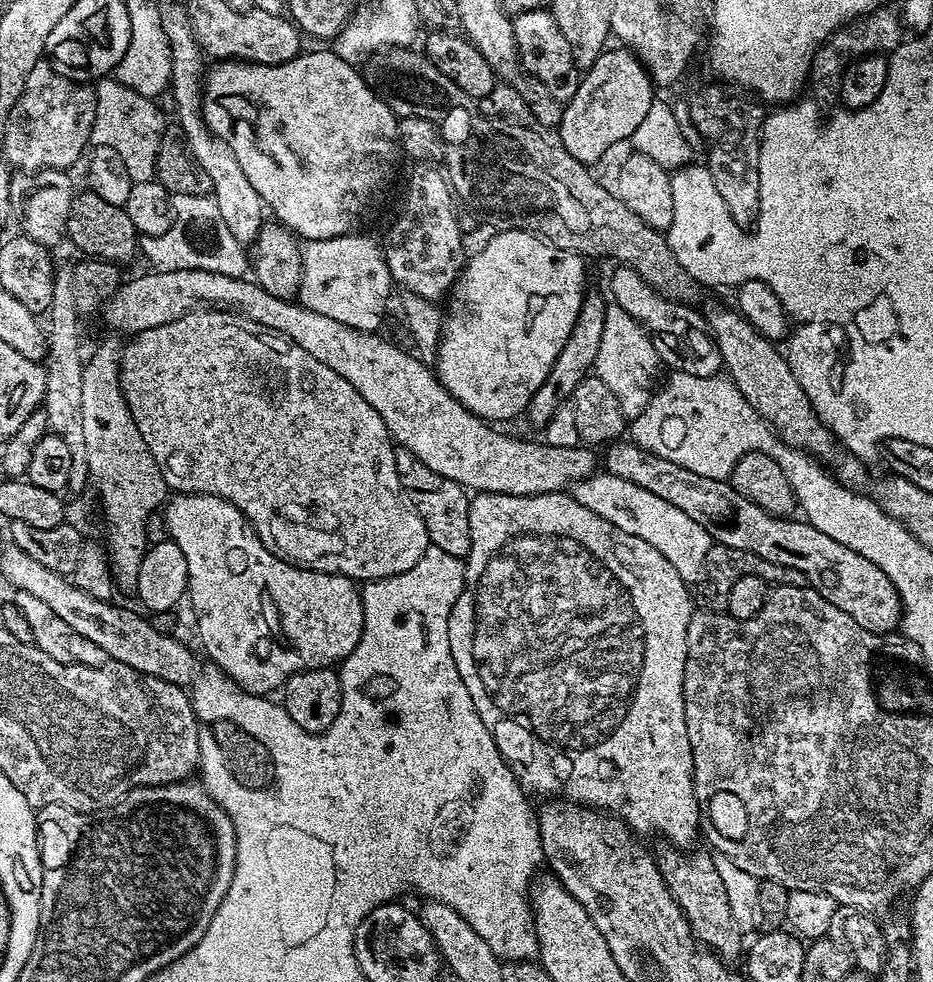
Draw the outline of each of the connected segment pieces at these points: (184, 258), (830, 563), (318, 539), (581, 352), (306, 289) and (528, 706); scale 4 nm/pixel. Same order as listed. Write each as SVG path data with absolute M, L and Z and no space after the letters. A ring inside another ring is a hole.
M176 195L170 200L172 213L169 230L162 236L142 236L141 253L150 260L157 271L173 272L180 269L200 269L210 273L226 274L242 278L249 269L247 251L227 229L218 204L213 197L200 195Z
M627 439L609 443L603 452L602 468L607 475L617 476L633 489L641 488L644 491L641 493L674 505L682 514L694 518L702 530L712 535L715 543L734 546L734 550L750 550L750 554L758 554L758 558L766 558L766 562L774 562L790 570L802 570L811 588L822 594L826 602L834 602L838 610L846 610L858 626L876 632L876 624L895 625L899 621L902 615L900 596L890 578L886 578L886 574L882 574L870 558L854 554L854 550L842 546L842 542L834 542L834 538L822 534L822 530L813 524L800 518L771 516L762 510L762 506L754 506L750 498L742 498L728 480L694 474L694 470L686 470L653 452L647 452Z
M197 310L187 312L185 316L169 324L137 332L131 339L129 344L123 345L120 354L120 388L124 391L130 414L138 426L138 434L142 434L142 442L146 442L148 448L160 442L160 460L188 460L188 456L196 456L196 460L200 460L200 452L192 452L200 436L196 436L196 432L184 432L184 428L188 428L188 424L184 424L184 420L188 420L188 408L192 408L192 416L196 416L200 408L254 408L248 410L252 414L250 418L260 416L256 408L268 408L268 416L264 418L272 425L275 434L275 441L272 442L273 464L156 464L169 489L180 494L206 493L208 496L218 496L230 501L242 510L258 538L266 546L266 550L270 550L270 554L282 558L282 562L290 562L306 570L345 576L357 582L371 582L410 570L410 566L414 566L414 562L418 562L418 558L426 554L430 547L426 526L420 515L412 509L400 487L395 466L396 448L392 435L386 430L386 422L378 418L378 410L374 410L374 406L370 406L370 402L366 402L366 398L362 398L362 394L358 394L358 390L354 390L354 386L350 386L350 382L346 382L342 374L334 374L334 370L326 366L326 362L318 362L314 354L302 350L302 346L294 343L285 332L272 330L254 320L247 320L245 316L231 310Z
M592 290L585 293L582 308L578 312L578 319L570 332L570 337L566 340L566 345L562 348L562 353L558 354L550 374L546 376L542 386L535 391L534 398L530 400L525 409L525 417L528 416L529 422L536 427L536 430L542 430L548 424L558 406L564 404L571 397L578 382L584 380L591 373L602 342L607 305L607 301L603 300L598 293L592 292Z
M335 236L325 240L310 240L303 245L300 253L300 296L299 303L305 308L314 310L318 314L326 314L326 318L334 318L346 326L355 328L367 326L369 329L379 329L384 320L384 311L388 308L388 295L394 289L394 281L387 260L384 257L385 249L375 244L368 236Z
M567 491L547 492L537 496L511 496L510 494L498 494L497 492L481 492L478 498L473 499L468 505L470 514L470 550L464 560L464 589L452 607L452 613L448 619L448 633L450 634L450 654L454 654L454 666L458 666L458 674L462 682L466 682L466 690L470 690L470 698L474 698L474 706L486 722L486 726L492 731L494 742L498 746L500 756L512 768L512 773L516 775L520 782L520 787L525 793L533 794L537 792L544 798L563 798L565 801L581 806L587 806L593 810L603 810L608 814L615 814L619 819L625 821L633 833L641 837L648 836L651 832L657 832L660 836L668 839L667 843L672 846L688 846L695 836L700 832L700 813L702 811L700 803L696 800L696 784L692 781L692 751L690 750L690 734L686 730L686 706L684 705L684 671L686 670L686 634L690 626L690 618L694 611L694 600L690 595L689 585L684 583L684 579L650 546L650 542L642 542L642 538L634 538L634 534L626 534L626 530L618 530L606 518L594 514L594 510L586 510L577 500L570 499ZM558 652L568 652L568 654L578 654L578 658L572 660L542 660L542 656L556 656Z

